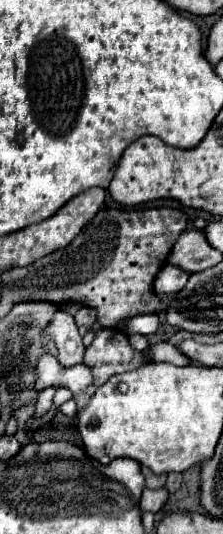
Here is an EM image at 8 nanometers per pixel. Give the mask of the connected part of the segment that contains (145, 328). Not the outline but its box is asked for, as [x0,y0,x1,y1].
[126,313,160,337]

